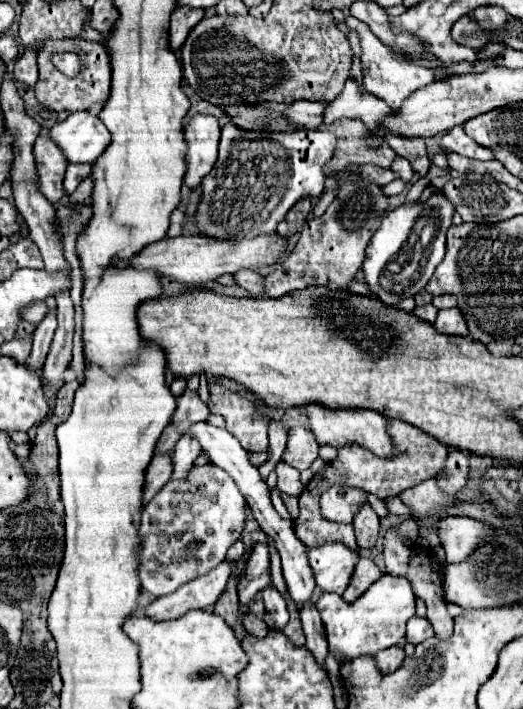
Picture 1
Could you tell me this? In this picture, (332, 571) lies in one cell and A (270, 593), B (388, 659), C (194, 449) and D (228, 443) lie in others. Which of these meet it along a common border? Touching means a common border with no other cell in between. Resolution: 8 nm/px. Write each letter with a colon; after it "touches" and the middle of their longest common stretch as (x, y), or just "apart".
A: apart
B: apart
C: apart
D: touches (309, 566)

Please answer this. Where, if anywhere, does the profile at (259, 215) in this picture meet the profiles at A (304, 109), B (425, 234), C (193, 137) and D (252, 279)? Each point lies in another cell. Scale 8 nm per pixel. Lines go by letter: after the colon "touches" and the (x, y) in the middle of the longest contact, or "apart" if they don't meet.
A: touches (307, 128)
B: apart
C: touches (217, 156)
D: apart

